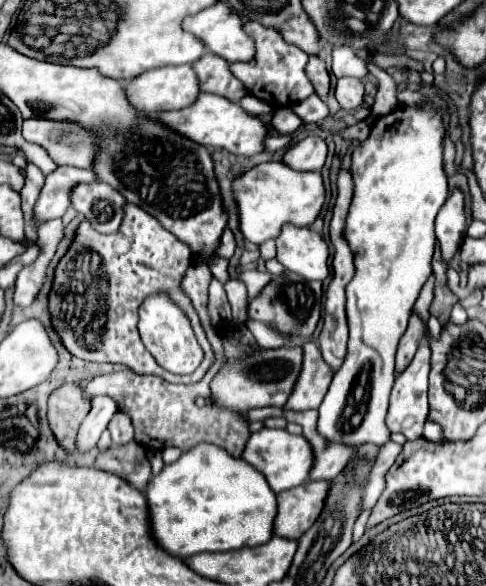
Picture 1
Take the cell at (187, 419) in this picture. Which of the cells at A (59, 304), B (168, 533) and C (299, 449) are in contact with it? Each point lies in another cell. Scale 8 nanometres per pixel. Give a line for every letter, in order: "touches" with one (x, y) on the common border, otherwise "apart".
A: touches (175, 382)
B: touches (217, 446)
C: touches (245, 445)

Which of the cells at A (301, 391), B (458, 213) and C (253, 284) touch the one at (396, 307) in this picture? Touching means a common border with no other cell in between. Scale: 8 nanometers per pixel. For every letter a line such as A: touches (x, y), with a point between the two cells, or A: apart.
A: touches (326, 391)
B: touches (436, 216)
C: apart

